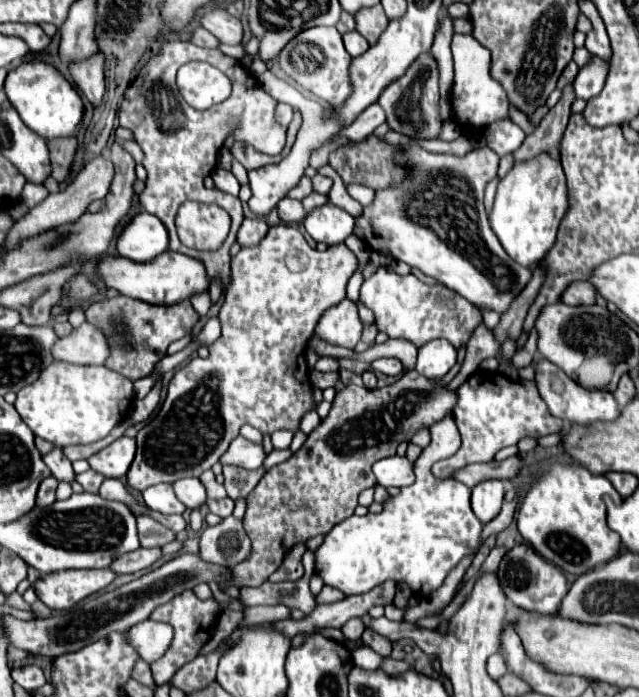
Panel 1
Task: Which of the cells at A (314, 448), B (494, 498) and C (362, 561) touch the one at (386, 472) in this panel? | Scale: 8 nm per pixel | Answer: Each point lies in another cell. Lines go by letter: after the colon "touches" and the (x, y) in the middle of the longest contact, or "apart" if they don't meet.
A: touches (375, 462)
B: apart
C: touches (414, 476)

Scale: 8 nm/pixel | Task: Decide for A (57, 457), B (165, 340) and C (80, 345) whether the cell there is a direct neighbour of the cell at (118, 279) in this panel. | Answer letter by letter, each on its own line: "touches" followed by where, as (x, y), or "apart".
A: apart
B: touches (151, 302)
C: apart

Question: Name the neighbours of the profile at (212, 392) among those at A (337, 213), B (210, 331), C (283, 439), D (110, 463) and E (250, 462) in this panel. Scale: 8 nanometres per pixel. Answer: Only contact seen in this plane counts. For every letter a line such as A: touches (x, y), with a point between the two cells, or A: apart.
A: touches (336, 244)
B: touches (221, 330)
C: touches (282, 429)
D: touches (133, 458)
E: touches (228, 447)

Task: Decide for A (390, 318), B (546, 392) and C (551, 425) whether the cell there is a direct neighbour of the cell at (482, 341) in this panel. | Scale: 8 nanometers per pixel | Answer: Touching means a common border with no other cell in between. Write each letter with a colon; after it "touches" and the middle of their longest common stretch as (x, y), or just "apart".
A: touches (473, 332)
B: apart
C: touches (467, 378)

